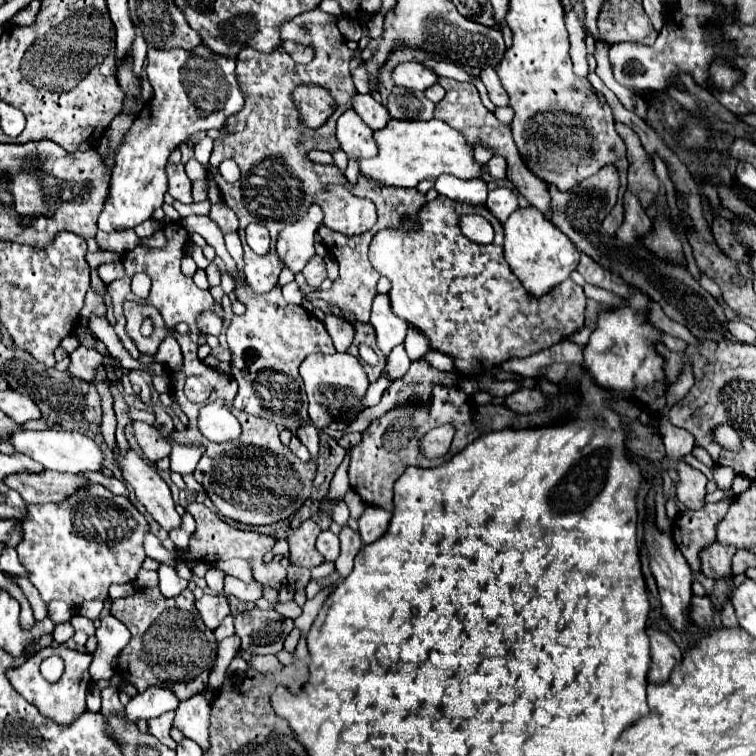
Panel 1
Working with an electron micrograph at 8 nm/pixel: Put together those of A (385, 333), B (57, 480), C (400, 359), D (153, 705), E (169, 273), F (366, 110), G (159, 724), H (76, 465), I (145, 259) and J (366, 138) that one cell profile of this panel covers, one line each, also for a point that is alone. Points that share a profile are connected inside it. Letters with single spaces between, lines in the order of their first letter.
A
B
C
D
E I
F
G
H
J

